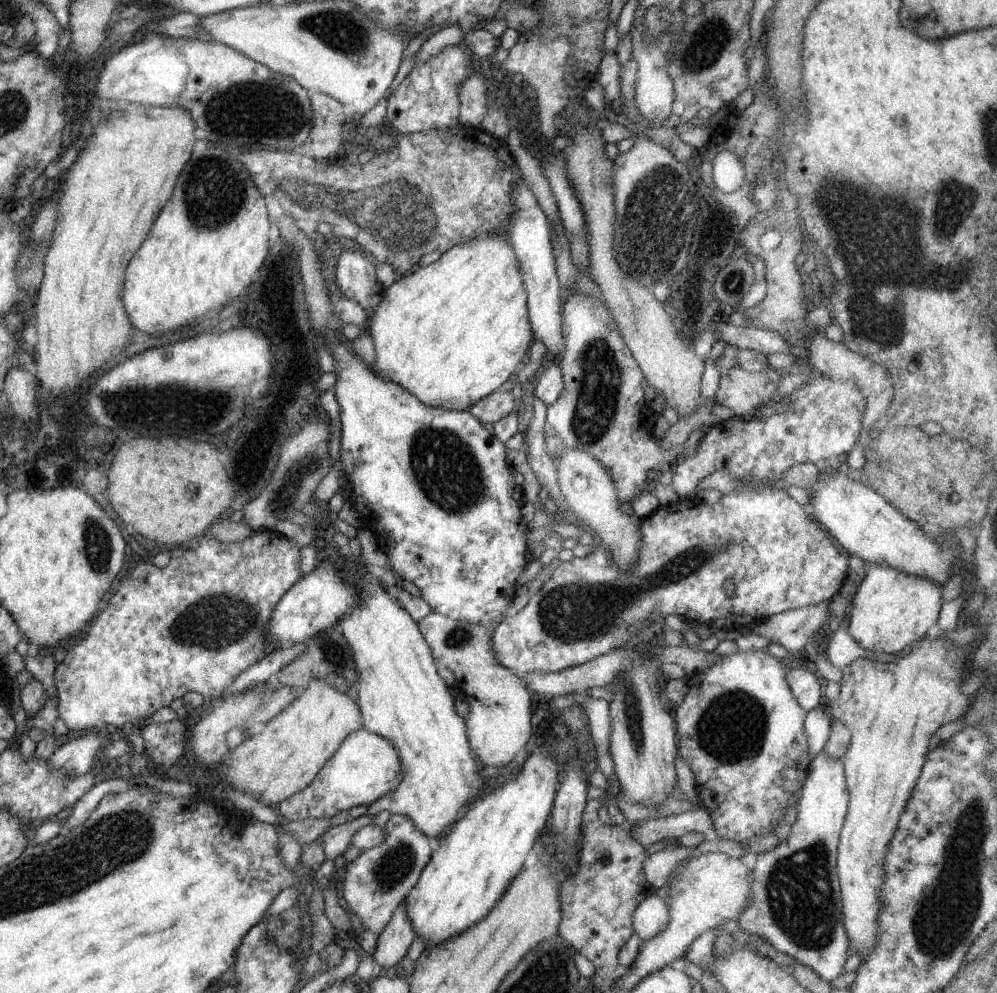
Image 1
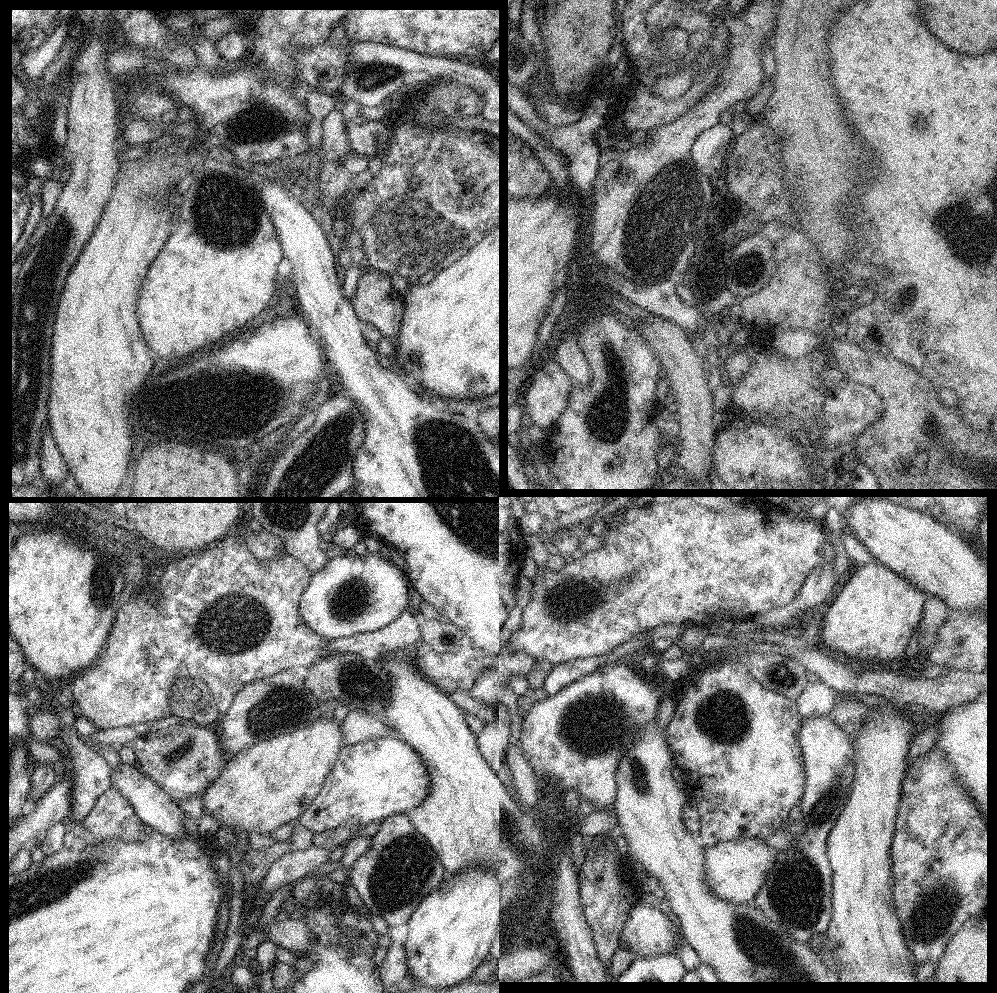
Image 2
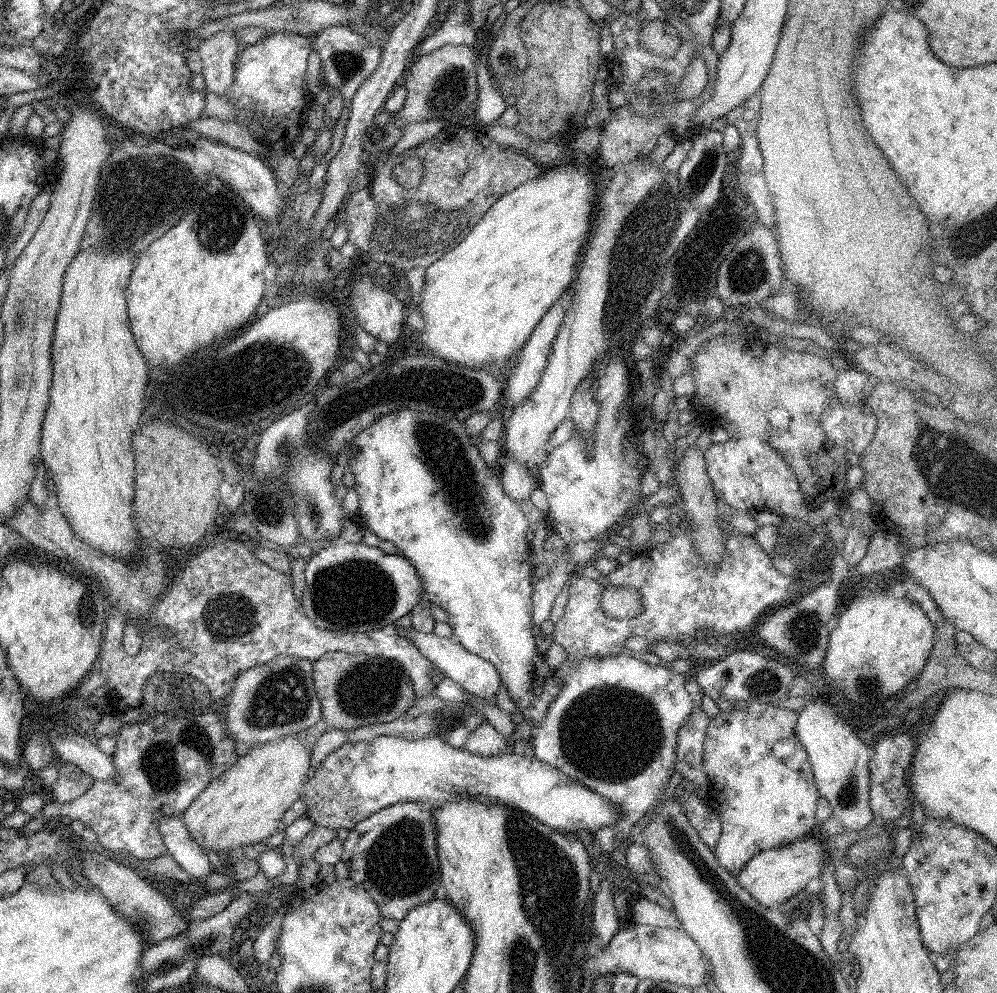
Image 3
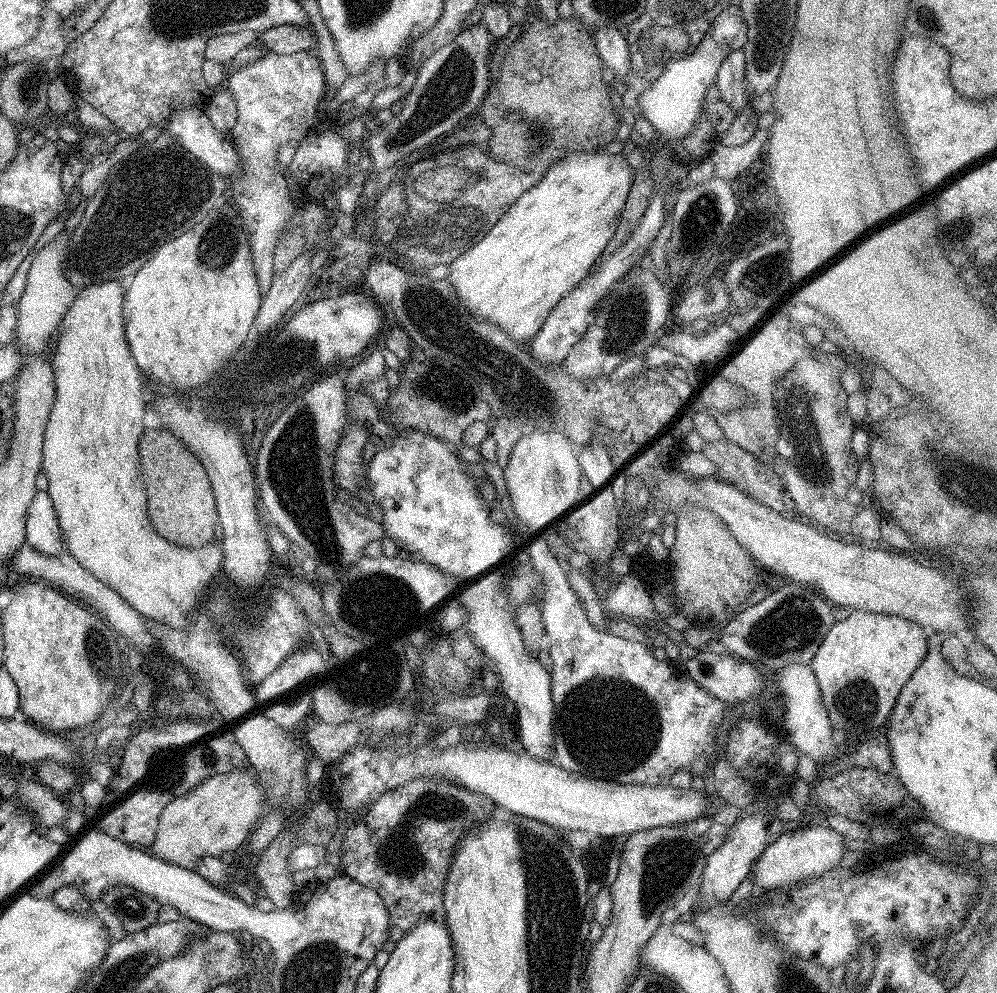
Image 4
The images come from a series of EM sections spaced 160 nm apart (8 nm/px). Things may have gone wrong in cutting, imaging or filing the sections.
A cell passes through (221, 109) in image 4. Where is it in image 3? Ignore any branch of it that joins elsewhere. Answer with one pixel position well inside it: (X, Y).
(218, 52)

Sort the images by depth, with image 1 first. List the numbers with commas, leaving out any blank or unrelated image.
1, 2, 3, 4

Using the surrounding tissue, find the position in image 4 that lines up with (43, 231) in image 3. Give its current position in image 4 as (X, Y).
(46, 234)

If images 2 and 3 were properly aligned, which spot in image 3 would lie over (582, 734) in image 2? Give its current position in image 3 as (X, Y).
(593, 745)

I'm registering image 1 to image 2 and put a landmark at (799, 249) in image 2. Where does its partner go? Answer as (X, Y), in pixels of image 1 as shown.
(790, 257)

